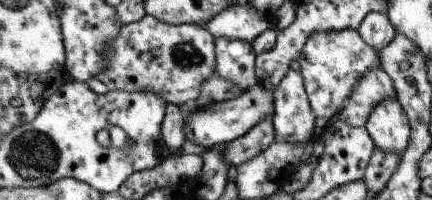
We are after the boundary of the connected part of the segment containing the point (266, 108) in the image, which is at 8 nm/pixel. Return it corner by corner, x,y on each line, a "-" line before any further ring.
254,85
246,93
241,93
235,99
226,99
226,101
212,101
210,105
204,105
194,109
192,113
186,113
182,119
182,133
184,139
201,145
203,148
214,147
220,143
230,142
238,137
244,136
264,117
272,118
272,95
264,91
260,85

